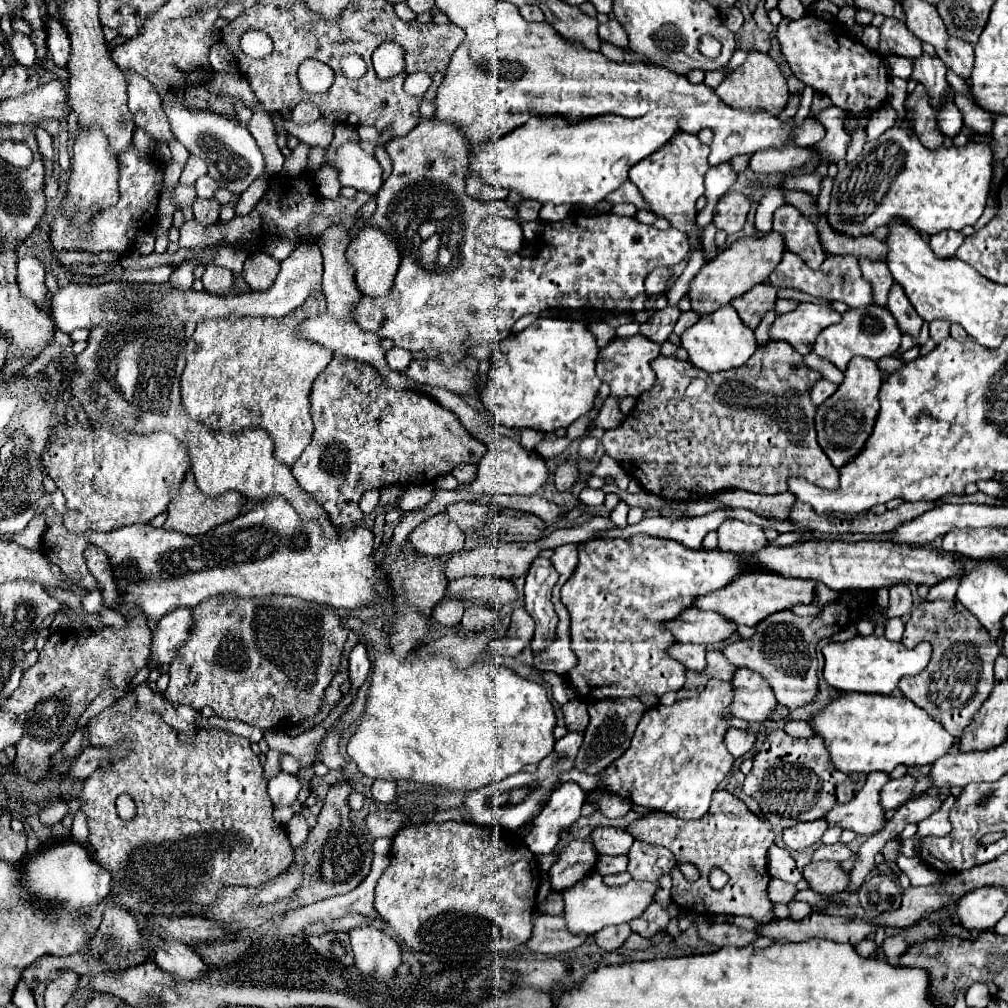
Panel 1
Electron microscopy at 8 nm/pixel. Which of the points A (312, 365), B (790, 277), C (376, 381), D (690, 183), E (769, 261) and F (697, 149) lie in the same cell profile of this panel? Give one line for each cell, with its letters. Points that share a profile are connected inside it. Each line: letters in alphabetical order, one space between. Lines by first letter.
A
B
C
D F
E

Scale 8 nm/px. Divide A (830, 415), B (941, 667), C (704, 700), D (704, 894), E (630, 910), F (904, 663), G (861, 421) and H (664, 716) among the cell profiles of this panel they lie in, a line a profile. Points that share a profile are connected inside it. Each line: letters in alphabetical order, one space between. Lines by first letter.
A G
B
C H
D
E
F

